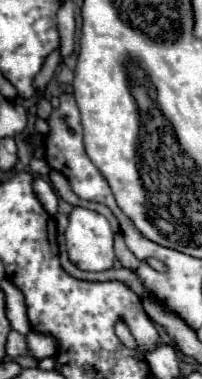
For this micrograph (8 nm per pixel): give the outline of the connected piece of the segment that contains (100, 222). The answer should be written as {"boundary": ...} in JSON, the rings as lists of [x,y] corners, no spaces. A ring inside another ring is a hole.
{"boundary":[[[74,207],[68,215],[66,251],[70,261],[82,271],[106,271],[114,265],[112,229],[104,215]]]}

